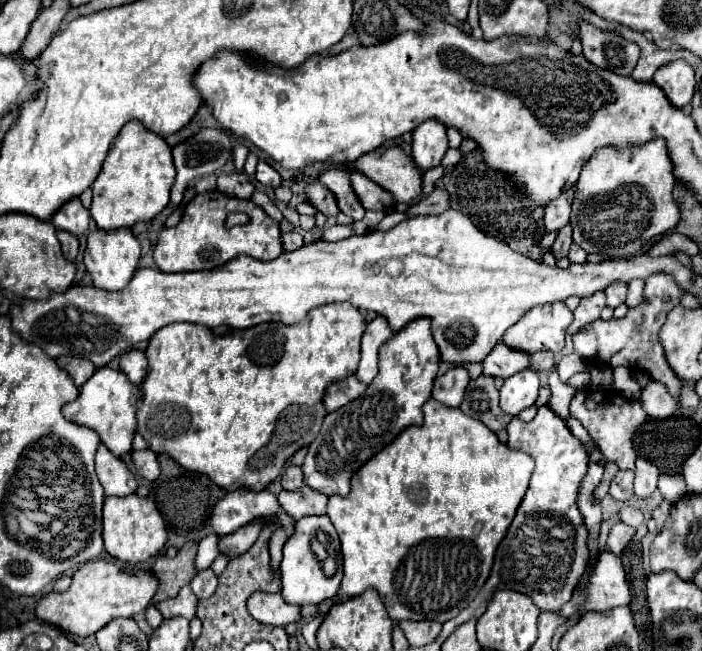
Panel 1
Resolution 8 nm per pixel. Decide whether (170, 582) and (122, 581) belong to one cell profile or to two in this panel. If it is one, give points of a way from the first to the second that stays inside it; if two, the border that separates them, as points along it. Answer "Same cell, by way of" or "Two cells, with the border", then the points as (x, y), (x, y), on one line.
Two cells, with the border (148, 568), (149, 572), (152, 572), (153, 576), (156, 577), (158, 581), (160, 581), (160, 587), (156, 589), (155, 597), (152, 599), (150, 605)

